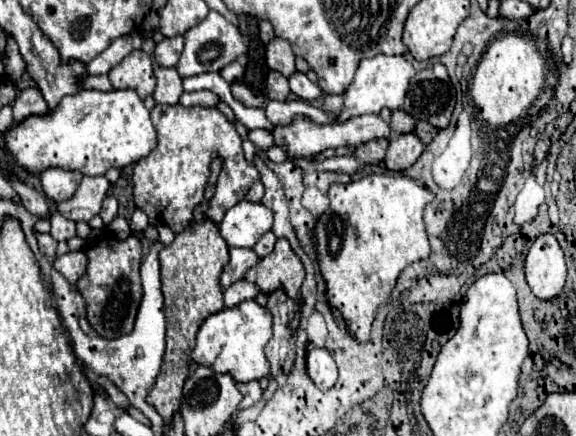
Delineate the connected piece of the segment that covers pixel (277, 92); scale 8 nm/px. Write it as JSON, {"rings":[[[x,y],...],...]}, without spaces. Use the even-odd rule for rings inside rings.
{"rings":[[[270,71],[268,79],[266,79],[266,93],[270,99],[276,99],[276,101],[286,101],[290,89],[288,89],[288,79],[278,73],[278,71]]]}

